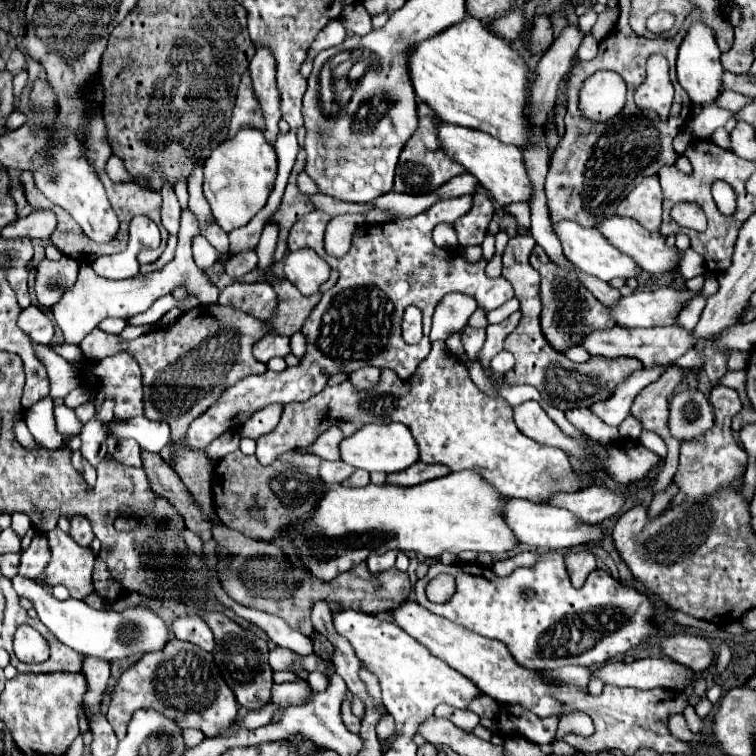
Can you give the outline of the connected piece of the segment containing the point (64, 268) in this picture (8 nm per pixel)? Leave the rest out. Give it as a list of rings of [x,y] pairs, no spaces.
[[[62,257],[58,261],[40,261],[36,275],[36,297],[42,307],[52,307],[60,301],[64,289],[70,289],[76,283],[76,261],[72,257]]]

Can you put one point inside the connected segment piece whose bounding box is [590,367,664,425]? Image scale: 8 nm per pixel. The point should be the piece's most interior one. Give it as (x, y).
(614, 411)

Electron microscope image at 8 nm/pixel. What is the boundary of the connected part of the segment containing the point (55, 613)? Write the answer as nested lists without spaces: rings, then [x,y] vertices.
[[[22,575],[14,577],[14,589],[20,597],[26,597],[34,603],[40,621],[50,629],[50,633],[54,633],[58,641],[62,641],[64,645],[72,647],[82,655],[90,655],[106,661],[118,661],[132,655],[160,651],[170,639],[168,625],[154,611],[142,605],[126,607],[124,611],[106,611],[106,609],[94,609],[86,605],[82,599],[70,597],[66,601],[58,601],[42,585]]]

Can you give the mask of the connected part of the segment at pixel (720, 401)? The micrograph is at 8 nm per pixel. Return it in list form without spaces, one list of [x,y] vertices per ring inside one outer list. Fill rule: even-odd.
[[[720,385],[718,389],[712,389],[710,403],[714,407],[712,433],[708,431],[702,441],[696,441],[696,443],[688,441],[688,443],[684,443],[680,447],[680,467],[678,467],[676,475],[674,475],[674,483],[678,485],[678,493],[672,497],[668,507],[676,507],[676,505],[680,505],[686,499],[696,501],[696,499],[702,499],[702,497],[710,497],[710,495],[730,487],[746,471],[748,457],[746,457],[744,449],[736,445],[736,441],[732,437],[732,429],[730,429],[732,417],[742,409],[738,391]],[[704,445],[708,445],[706,453],[704,453]]]

